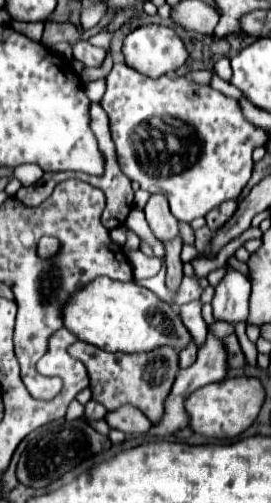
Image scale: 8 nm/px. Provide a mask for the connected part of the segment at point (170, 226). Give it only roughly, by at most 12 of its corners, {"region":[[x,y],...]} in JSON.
{"region":[[163,194],[145,206],[151,232],[159,242],[177,238],[177,218]]}

